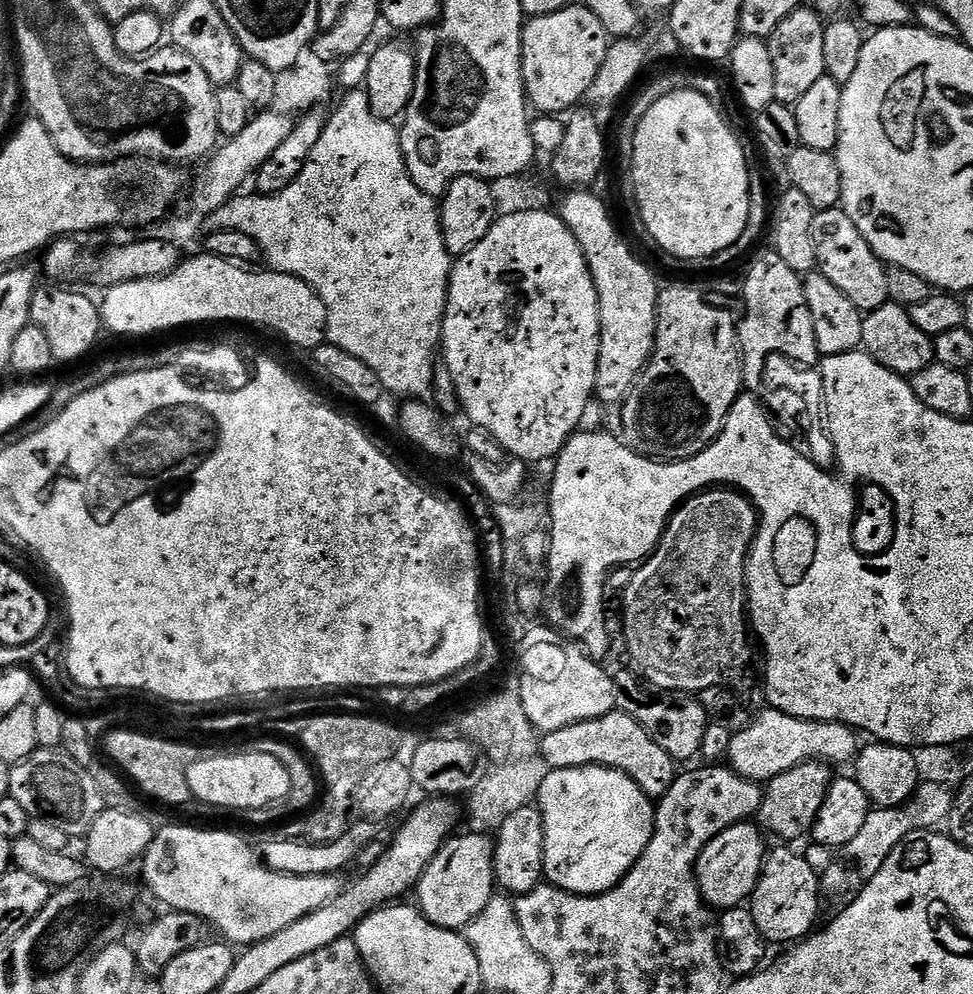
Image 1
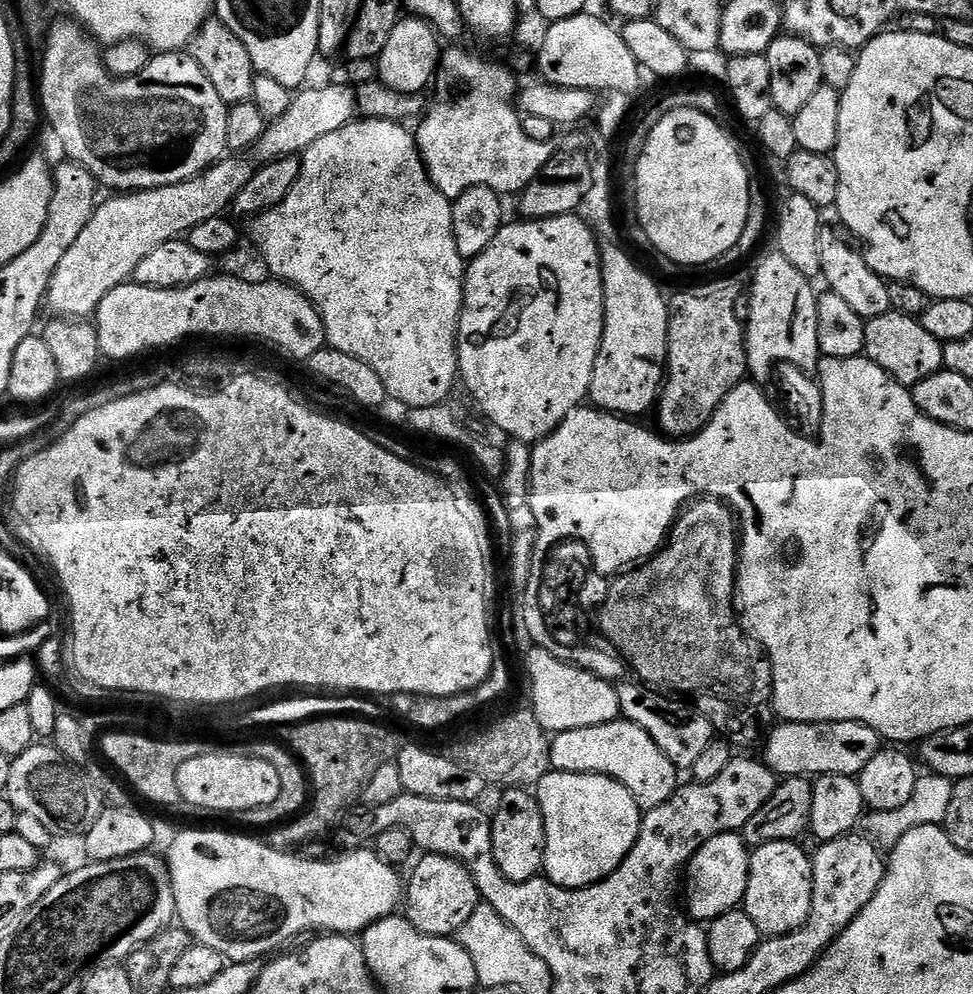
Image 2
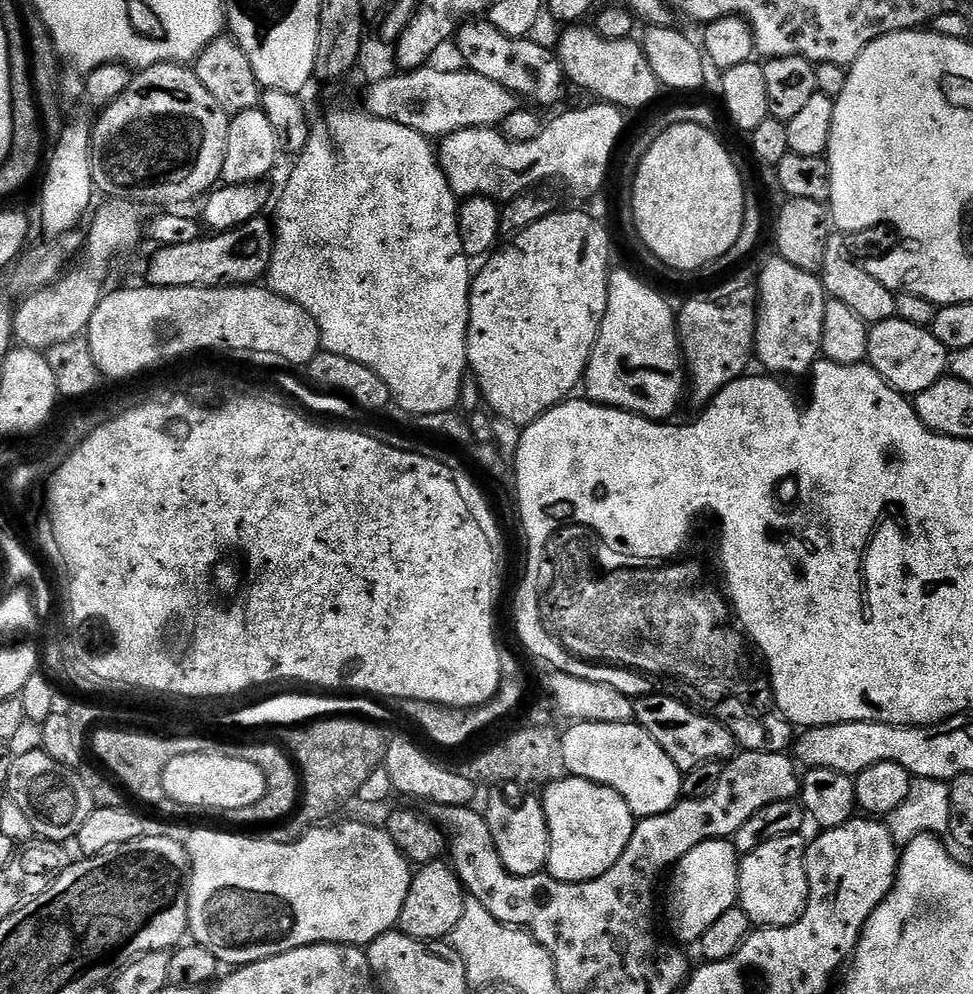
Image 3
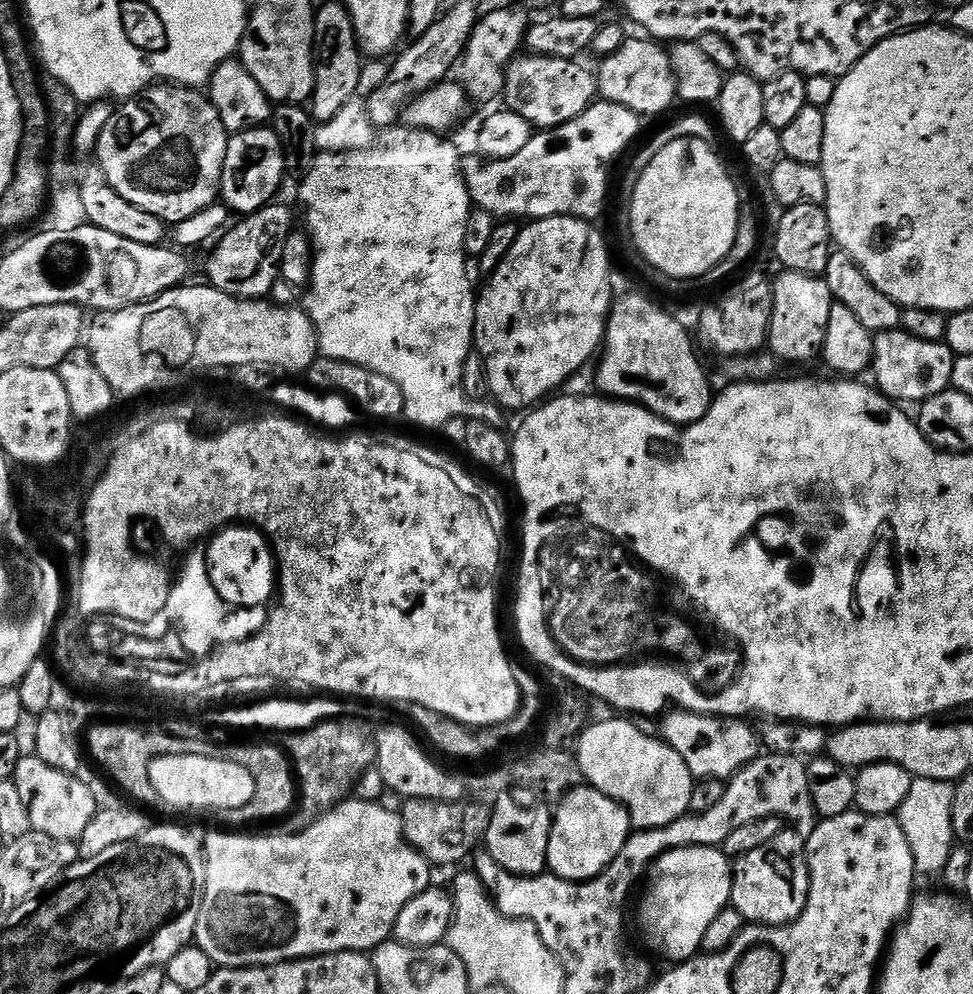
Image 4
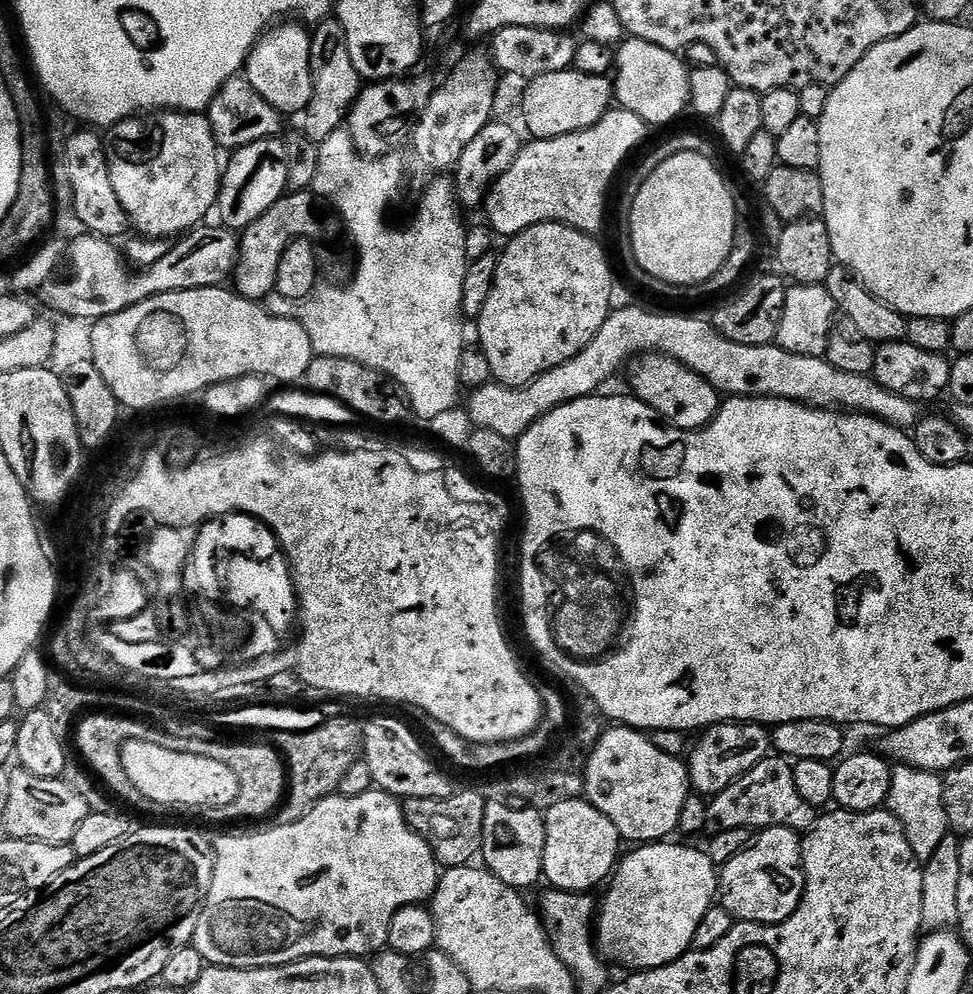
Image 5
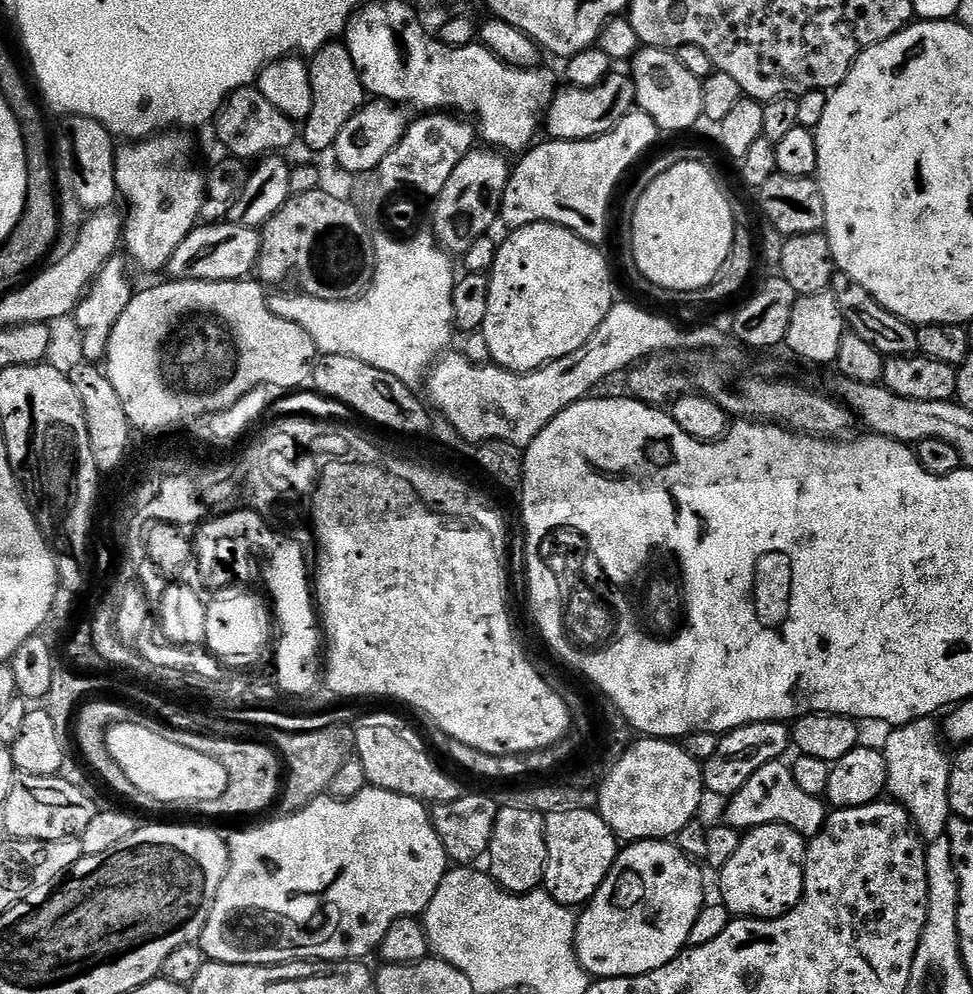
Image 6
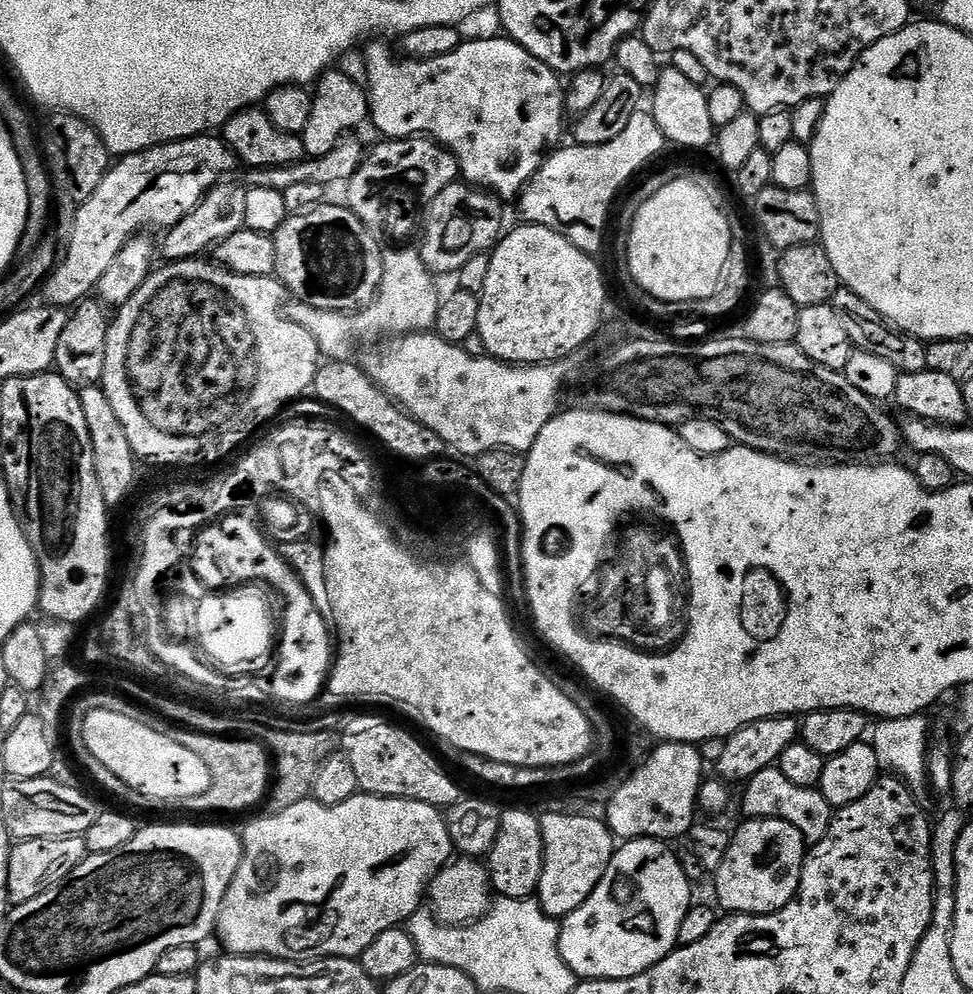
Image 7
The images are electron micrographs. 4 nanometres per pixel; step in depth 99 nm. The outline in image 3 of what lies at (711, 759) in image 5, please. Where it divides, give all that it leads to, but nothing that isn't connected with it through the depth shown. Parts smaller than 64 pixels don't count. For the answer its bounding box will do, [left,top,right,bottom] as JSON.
[635,694,737,773]

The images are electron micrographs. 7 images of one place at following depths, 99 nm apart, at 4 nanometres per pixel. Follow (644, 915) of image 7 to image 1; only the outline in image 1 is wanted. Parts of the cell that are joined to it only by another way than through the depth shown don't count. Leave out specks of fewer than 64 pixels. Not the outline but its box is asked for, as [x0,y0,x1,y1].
[696,822,765,908]

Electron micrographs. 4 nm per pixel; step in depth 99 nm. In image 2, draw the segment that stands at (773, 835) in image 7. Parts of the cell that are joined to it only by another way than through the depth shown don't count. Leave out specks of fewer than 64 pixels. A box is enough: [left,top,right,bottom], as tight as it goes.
[743,840,812,937]

